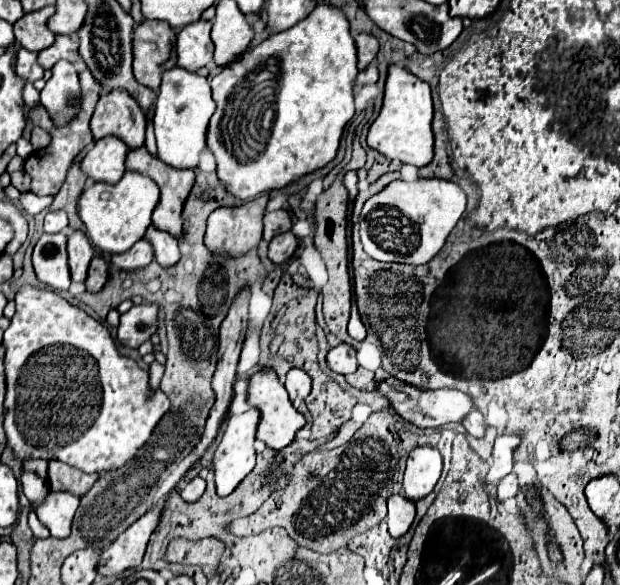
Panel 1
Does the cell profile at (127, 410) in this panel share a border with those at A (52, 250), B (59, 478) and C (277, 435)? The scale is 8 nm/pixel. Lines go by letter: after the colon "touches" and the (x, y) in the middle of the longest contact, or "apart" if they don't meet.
A: touches (52, 289)
B: touches (74, 466)
C: apart

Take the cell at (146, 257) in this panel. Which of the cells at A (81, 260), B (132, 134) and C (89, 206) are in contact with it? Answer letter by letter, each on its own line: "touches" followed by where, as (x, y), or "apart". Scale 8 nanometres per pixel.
A: apart
B: apart
C: touches (130, 248)

